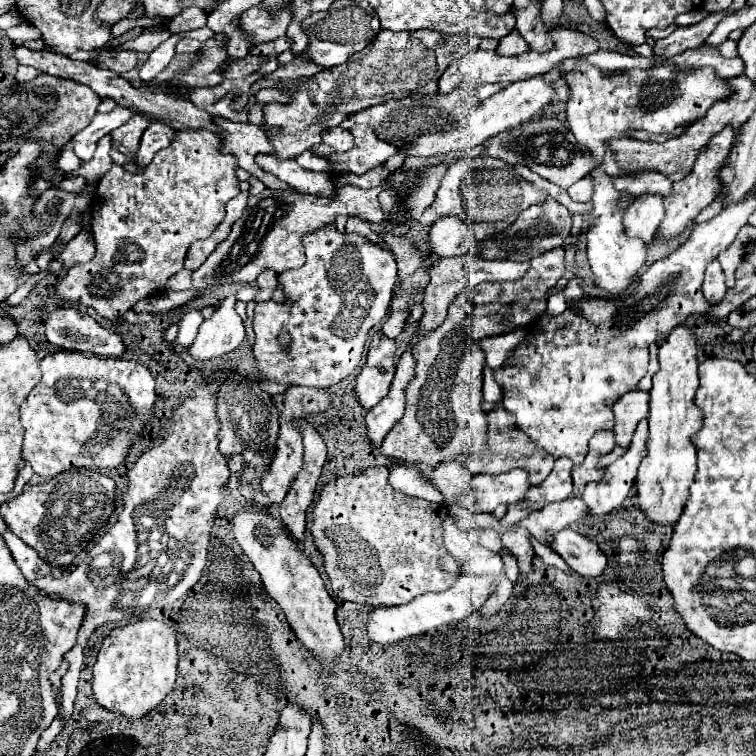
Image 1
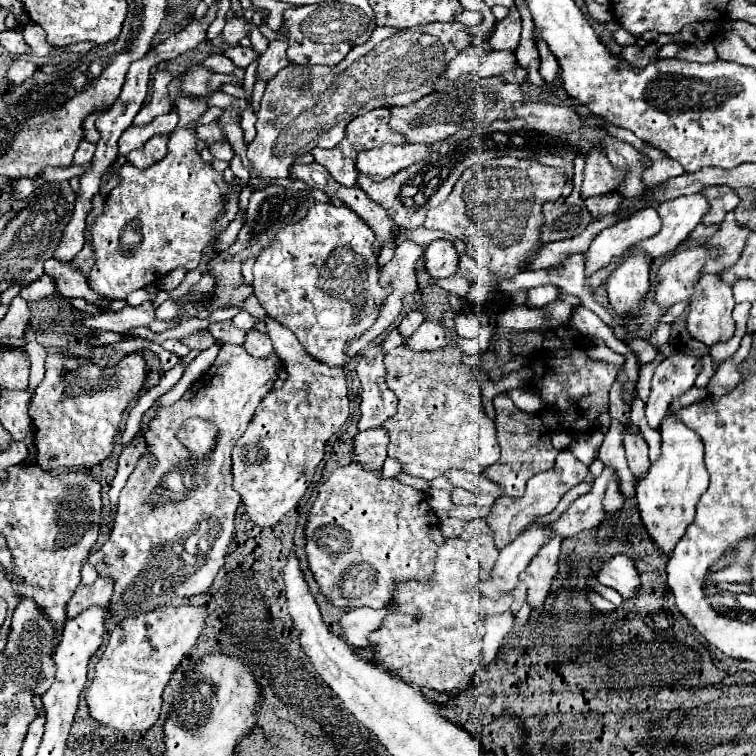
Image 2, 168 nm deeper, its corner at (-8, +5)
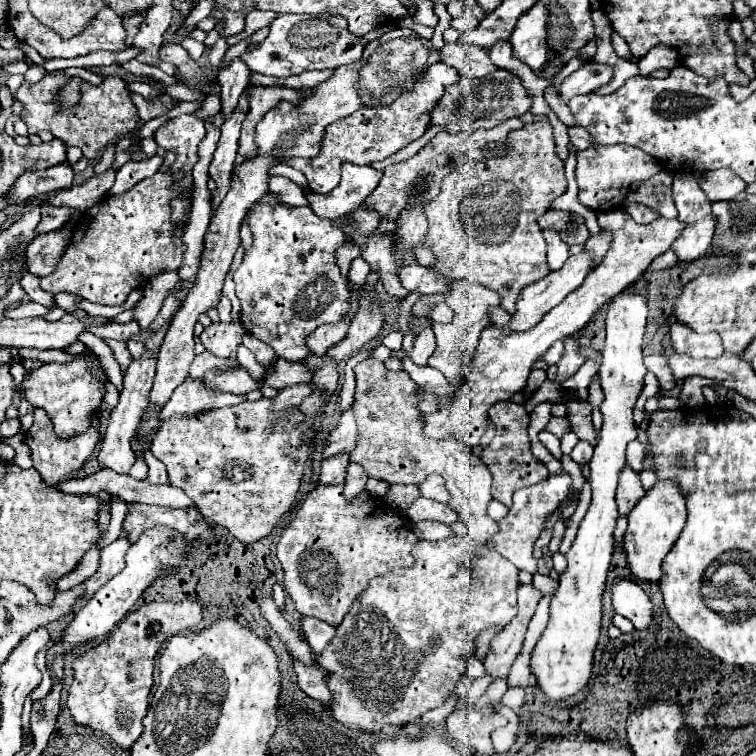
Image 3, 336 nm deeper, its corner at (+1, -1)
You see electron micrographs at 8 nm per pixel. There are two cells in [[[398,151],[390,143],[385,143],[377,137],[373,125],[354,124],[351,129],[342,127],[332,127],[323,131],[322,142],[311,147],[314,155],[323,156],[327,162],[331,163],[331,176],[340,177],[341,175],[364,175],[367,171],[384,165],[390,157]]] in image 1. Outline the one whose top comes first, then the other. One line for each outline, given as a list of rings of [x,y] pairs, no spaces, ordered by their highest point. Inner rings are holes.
[[[354,124],[347,129],[353,136],[352,149],[345,153],[330,153],[323,157],[331,163],[331,176],[364,175],[367,171],[384,165],[398,151],[390,143],[377,137],[373,125]]]
[[[332,127],[323,131],[322,142],[311,147],[314,155],[324,156],[330,153],[345,153],[352,149],[354,140],[350,132],[342,127]]]

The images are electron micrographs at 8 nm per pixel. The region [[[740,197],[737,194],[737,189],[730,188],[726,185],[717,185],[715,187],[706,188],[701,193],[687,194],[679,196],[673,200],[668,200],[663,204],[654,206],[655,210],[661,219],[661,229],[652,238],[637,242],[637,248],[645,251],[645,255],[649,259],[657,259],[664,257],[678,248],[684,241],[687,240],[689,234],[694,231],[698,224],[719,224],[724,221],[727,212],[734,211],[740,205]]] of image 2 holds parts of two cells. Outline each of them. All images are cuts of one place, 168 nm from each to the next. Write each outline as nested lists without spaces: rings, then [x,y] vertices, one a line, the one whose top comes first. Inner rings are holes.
[[[726,185],[706,188],[701,194],[704,194],[709,202],[708,213],[703,216],[701,221],[705,224],[722,223],[727,212],[734,211],[741,201],[737,189]]]
[[[698,192],[679,196],[654,208],[660,216],[661,229],[656,236],[637,242],[637,248],[645,251],[651,260],[664,257],[686,241],[708,213],[709,202]]]

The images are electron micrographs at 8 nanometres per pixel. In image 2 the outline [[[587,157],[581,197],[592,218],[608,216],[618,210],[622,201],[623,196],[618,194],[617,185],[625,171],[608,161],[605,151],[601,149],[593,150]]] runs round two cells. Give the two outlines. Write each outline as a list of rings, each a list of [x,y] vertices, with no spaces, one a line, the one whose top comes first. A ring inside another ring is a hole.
[[[601,149],[593,150],[586,158],[584,180],[580,191],[583,199],[608,194],[617,190],[625,171],[614,166]]]
[[[617,190],[608,194],[600,194],[584,199],[585,208],[590,212],[592,218],[601,218],[618,210],[622,198],[623,196],[618,194]]]

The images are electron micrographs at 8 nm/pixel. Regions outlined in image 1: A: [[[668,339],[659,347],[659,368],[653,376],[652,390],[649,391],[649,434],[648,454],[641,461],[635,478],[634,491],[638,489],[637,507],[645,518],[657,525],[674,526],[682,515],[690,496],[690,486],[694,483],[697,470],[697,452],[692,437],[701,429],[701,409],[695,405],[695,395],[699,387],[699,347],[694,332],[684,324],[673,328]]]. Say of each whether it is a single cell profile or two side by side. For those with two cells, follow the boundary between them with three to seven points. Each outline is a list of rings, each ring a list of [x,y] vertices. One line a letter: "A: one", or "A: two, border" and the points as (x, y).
A: one

